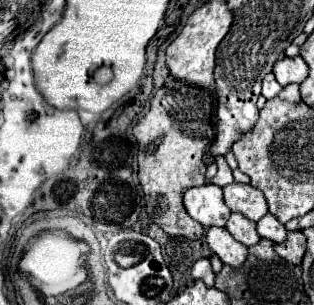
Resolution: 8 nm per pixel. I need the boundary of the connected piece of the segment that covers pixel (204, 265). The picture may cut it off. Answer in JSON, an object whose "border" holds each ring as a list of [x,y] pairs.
{"border":[[[202,257],[202,259],[198,259],[198,261],[194,263],[194,267],[192,267],[192,277],[194,277],[194,279],[202,279],[208,287],[214,287],[216,275],[214,275],[214,271],[212,271],[212,265],[210,265],[210,259],[208,259],[208,257]]]}

